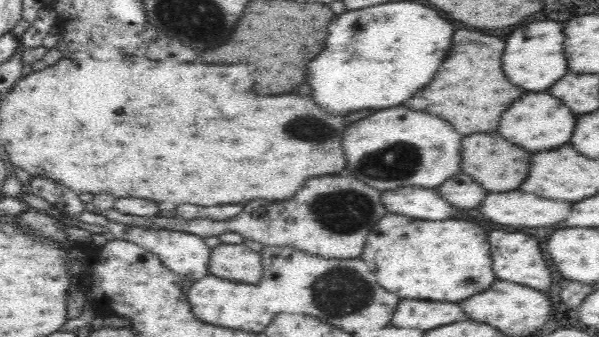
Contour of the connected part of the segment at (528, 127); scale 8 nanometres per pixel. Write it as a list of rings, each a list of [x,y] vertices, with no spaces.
[[[526,93],[514,105],[502,113],[502,119],[498,123],[498,133],[506,137],[506,141],[526,149],[526,151],[544,151],[544,149],[556,149],[570,141],[574,131],[576,117],[562,101],[552,97],[550,93]]]

